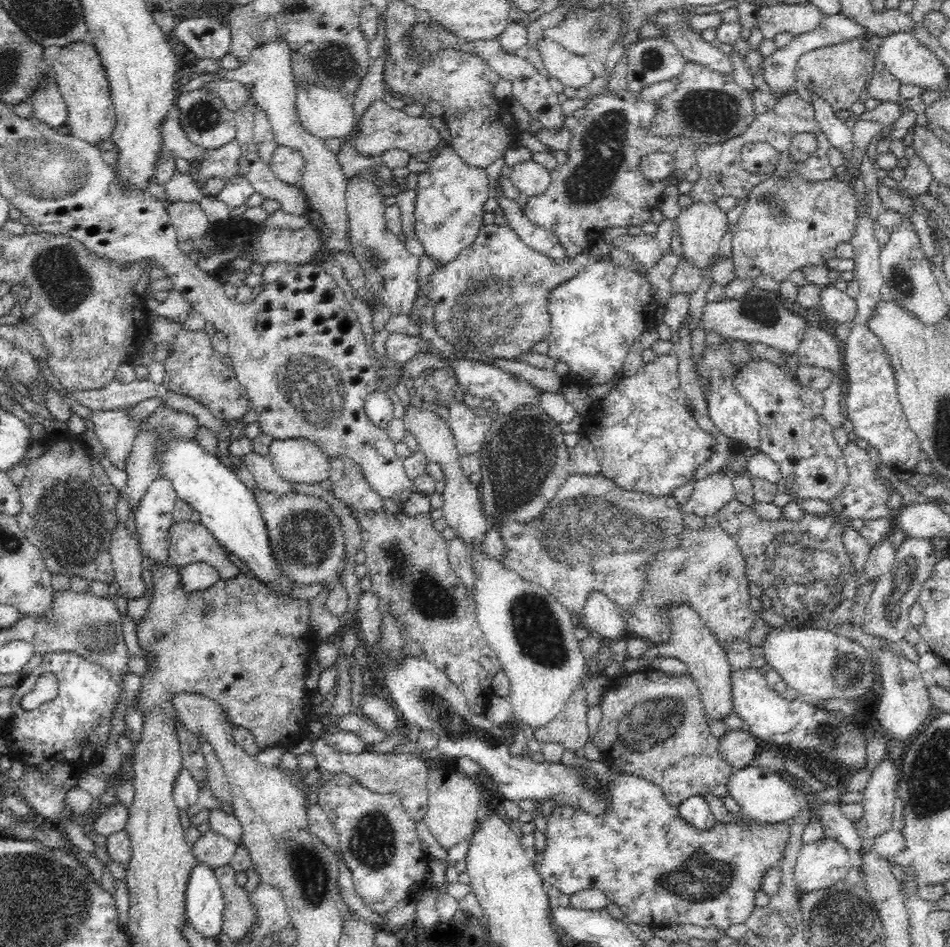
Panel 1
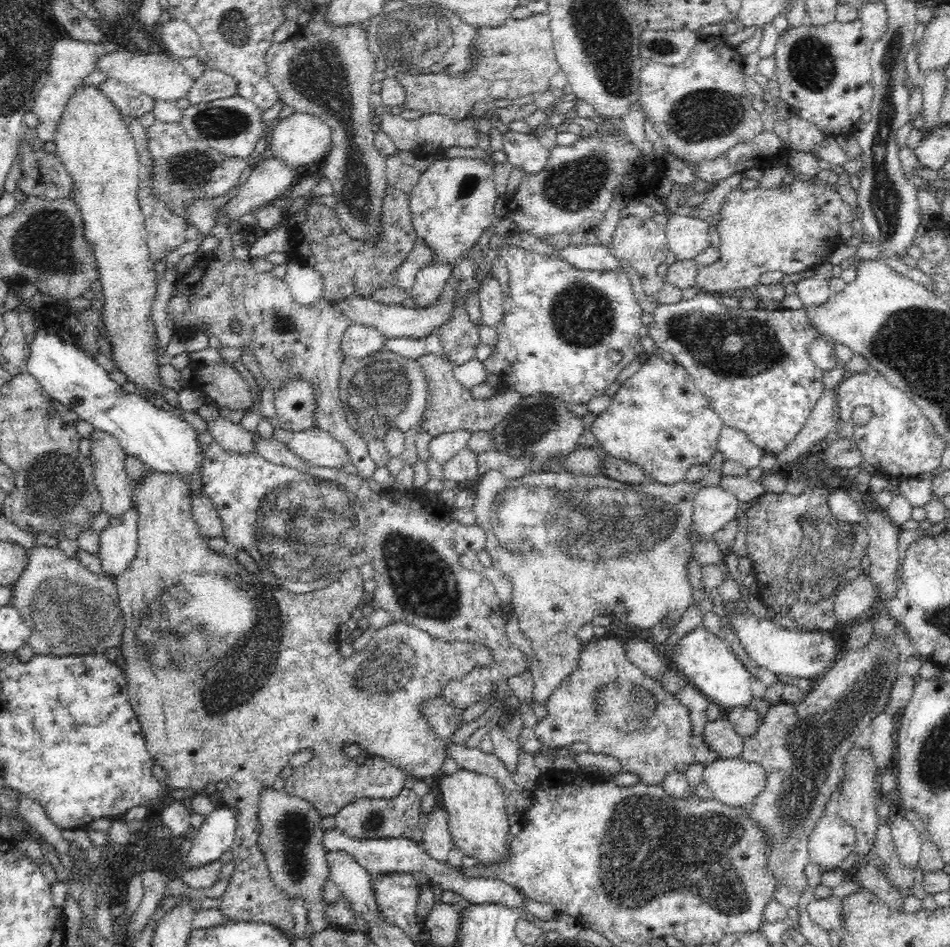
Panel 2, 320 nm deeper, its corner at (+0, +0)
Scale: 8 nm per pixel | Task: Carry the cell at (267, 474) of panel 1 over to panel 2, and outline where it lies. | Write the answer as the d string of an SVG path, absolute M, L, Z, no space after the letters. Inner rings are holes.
M218 417L206 421L213 440L220 443L226 451L234 453L256 453L255 433L247 431L240 423Z

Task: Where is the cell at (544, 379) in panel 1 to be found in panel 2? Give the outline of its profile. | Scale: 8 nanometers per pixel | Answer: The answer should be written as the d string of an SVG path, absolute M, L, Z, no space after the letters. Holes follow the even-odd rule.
M460 301L453 306L451 317L438 328L437 334L446 352L443 356L454 366L466 364L476 357L476 347L480 343L478 328L470 321Z

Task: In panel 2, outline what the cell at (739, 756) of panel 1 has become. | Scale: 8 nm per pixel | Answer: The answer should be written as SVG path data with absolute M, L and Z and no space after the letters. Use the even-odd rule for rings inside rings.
M728 719L708 721L701 735L709 750L717 753L718 759L733 759L741 755L743 738Z

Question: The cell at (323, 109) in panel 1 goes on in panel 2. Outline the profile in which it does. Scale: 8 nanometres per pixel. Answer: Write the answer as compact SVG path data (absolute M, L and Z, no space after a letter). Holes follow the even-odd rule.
M295 113L288 119L275 123L271 128L265 156L279 158L289 166L321 165L327 153L330 152L331 136L330 127L318 117L306 113Z

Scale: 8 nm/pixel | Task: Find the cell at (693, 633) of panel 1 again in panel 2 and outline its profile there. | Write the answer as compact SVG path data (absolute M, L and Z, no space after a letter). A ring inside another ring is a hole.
M489 470L480 476L475 490L473 511L476 517L476 525L482 528L487 537L487 551L492 557L492 566L500 570L510 578L513 587L511 607L515 610L519 620L519 627L523 635L529 638L534 651L535 660L531 666L531 674L534 680L533 698L540 704L545 704L547 696L554 692L577 667L580 651L584 642L576 637L576 632L587 622L591 622L594 616L598 617L607 611L616 616L616 622L631 624L639 629L652 628L659 622L668 623L674 627L680 617L692 606L692 586L688 579L688 563L692 558L693 544L691 534L694 534L693 500L700 488L718 486L721 470L710 470L702 480L697 483L688 483L686 480L678 481L676 484L660 484L656 481L642 484L626 484L619 480L606 477L604 474L596 476L576 476L564 470L540 471L534 470L524 474L520 478L508 479L498 470Z

